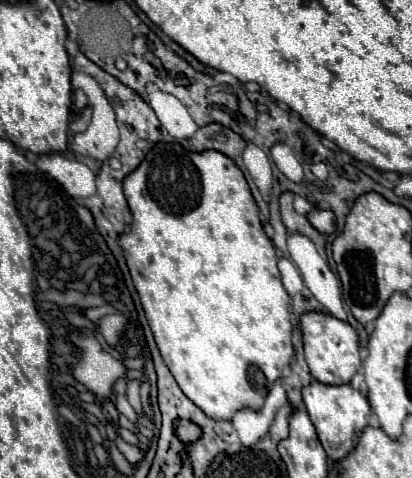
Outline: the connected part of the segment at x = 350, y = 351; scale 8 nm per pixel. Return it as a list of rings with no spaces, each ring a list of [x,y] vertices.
[[[307,311],[301,315],[301,333],[305,345],[305,361],[311,369],[311,375],[321,383],[329,385],[349,383],[351,377],[359,371],[361,367],[359,335],[347,321],[341,321],[329,313]]]

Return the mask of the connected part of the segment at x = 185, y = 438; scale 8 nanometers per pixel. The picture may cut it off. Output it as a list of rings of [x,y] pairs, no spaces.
[[[179,417],[179,419],[175,419],[175,427],[177,427],[177,429],[175,429],[177,439],[179,439],[181,443],[185,443],[187,447],[193,445],[195,441],[199,441],[201,435],[203,435],[203,429],[201,429],[197,423],[193,423],[191,419]]]

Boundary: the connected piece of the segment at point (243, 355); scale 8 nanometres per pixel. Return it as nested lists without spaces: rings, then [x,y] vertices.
[[[159,141],[155,143],[139,167],[131,171],[123,179],[123,191],[129,203],[129,209],[133,213],[133,223],[129,231],[119,235],[119,245],[123,247],[123,255],[127,261],[127,267],[131,271],[133,285],[137,289],[137,295],[141,299],[145,317],[149,321],[149,327],[155,335],[155,343],[161,351],[161,357],[165,359],[169,371],[173,371],[173,377],[177,379],[177,385],[181,391],[195,403],[199,405],[209,417],[215,419],[231,419],[233,413],[241,407],[251,407],[259,409],[263,405],[263,397],[267,389],[273,385],[275,379],[283,377],[285,367],[289,367],[293,359],[293,343],[291,343],[291,321],[289,321],[289,305],[291,297],[285,291],[281,283],[281,275],[277,269],[277,251],[267,233],[263,231],[263,225],[259,221],[259,207],[251,195],[251,189],[243,177],[243,171],[237,167],[233,159],[229,159],[225,153],[215,151],[215,149],[205,149],[205,151],[187,151],[181,143],[165,143]]]

